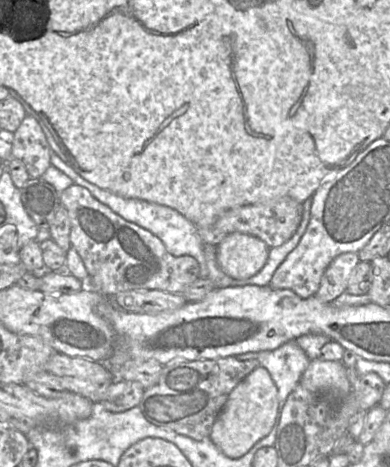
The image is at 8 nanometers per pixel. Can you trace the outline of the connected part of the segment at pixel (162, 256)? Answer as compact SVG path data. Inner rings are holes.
M72 184L70 187L68 187L66 190L64 190L61 193L61 202L65 206L70 223L71 223L71 231L70 231L70 242L72 247L78 252L79 256L81 257L85 268L88 272L88 277L89 277L89 286L86 281L85 287L87 286L88 288L93 288L94 290L100 292L103 296L113 298L116 294L124 291L129 291L129 290L161 290L169 293L180 293L182 292L194 281L196 281L199 278L200 274L200 266L197 260L188 255L184 256L179 256L175 257L172 254L170 254L164 243L160 238L155 236L153 233L150 231L140 227L139 225L130 222L128 220L125 220L123 217L115 213L110 207L107 205L103 204L99 200L97 200L88 189L77 185L77 184Z

